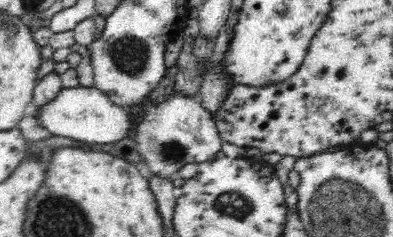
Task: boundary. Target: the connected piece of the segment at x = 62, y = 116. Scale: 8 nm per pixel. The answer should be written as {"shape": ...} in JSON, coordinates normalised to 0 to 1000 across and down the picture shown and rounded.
{"shape":[[[242,363],[155,371],[137,418],[99,451],[81,451],[79,473],[104,532],[155,586],[176,578],[226,603],[288,603],[323,582],[326,570],[328,481]]]}

